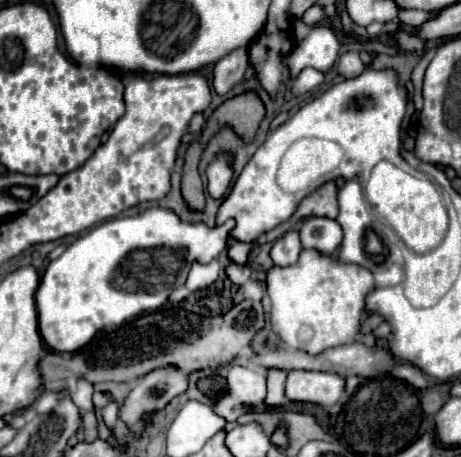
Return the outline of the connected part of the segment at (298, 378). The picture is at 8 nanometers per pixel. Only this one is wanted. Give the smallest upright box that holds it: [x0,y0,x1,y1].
[286,370,346,408]

